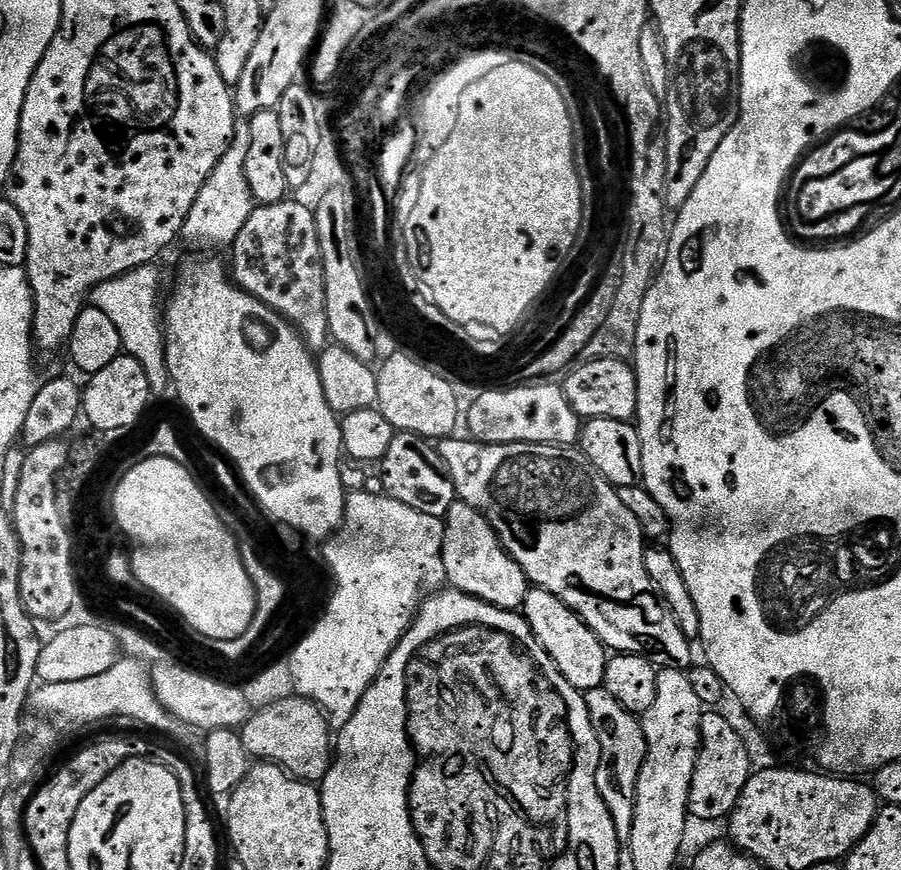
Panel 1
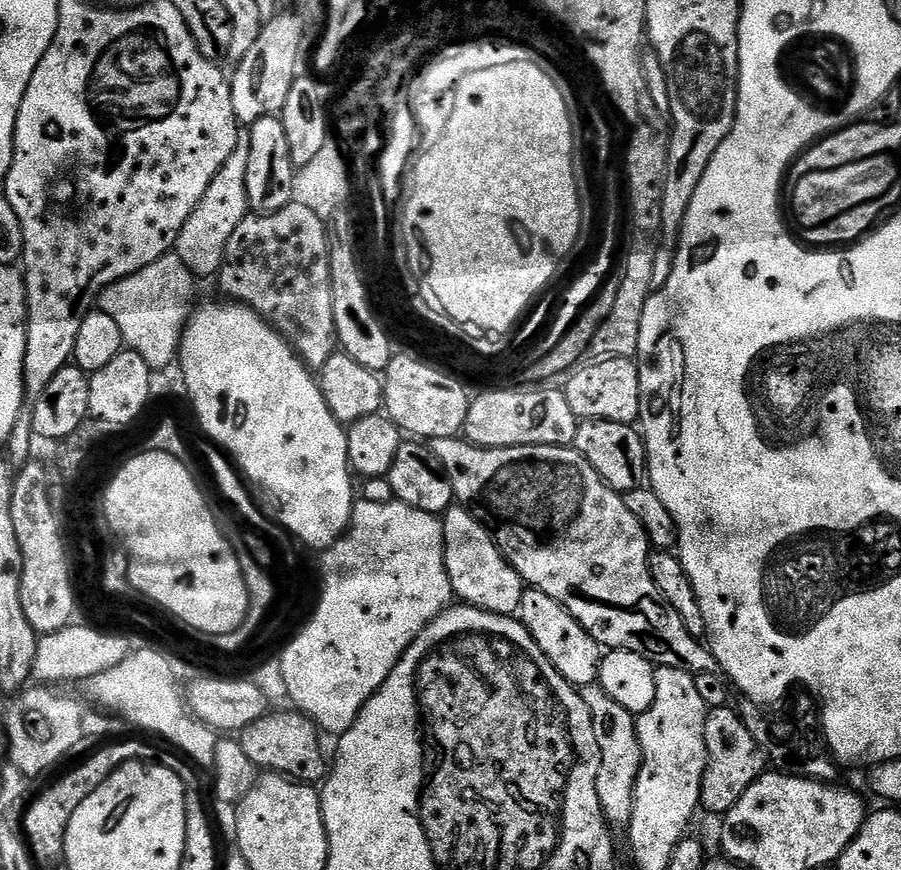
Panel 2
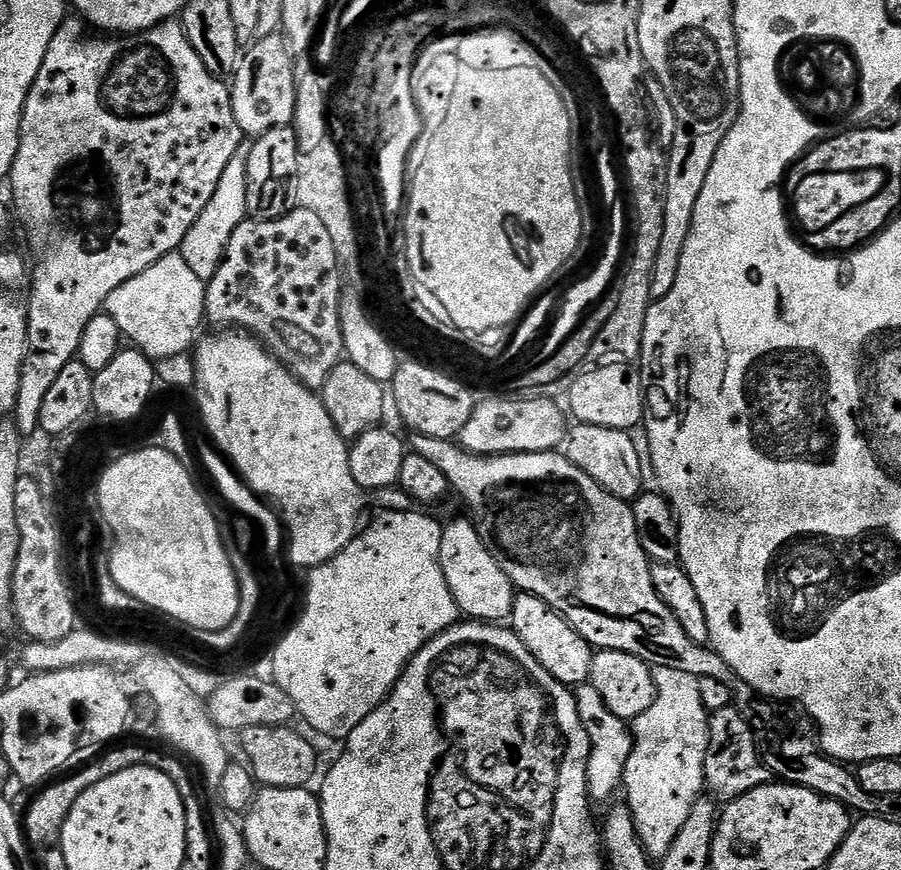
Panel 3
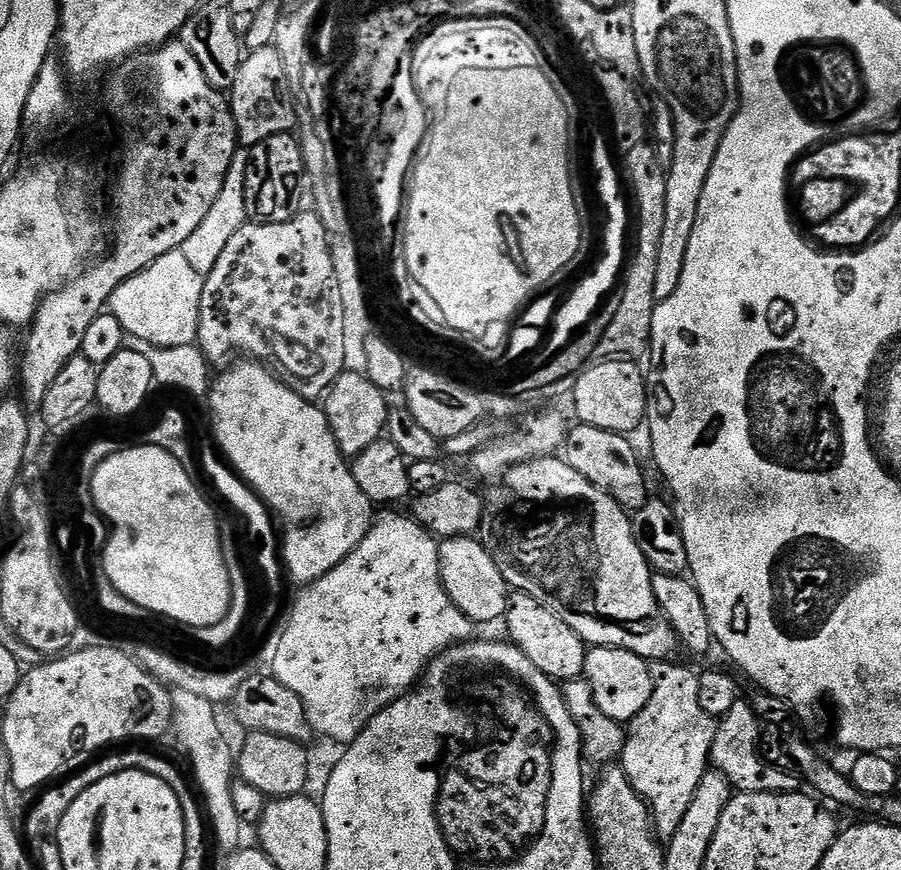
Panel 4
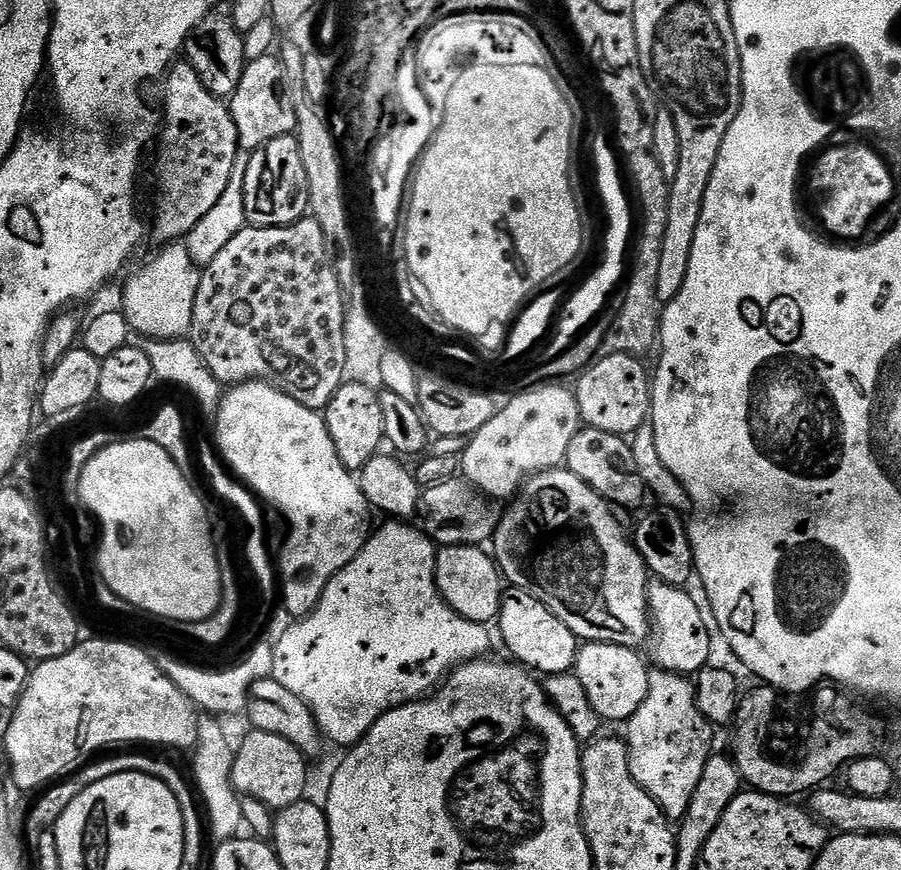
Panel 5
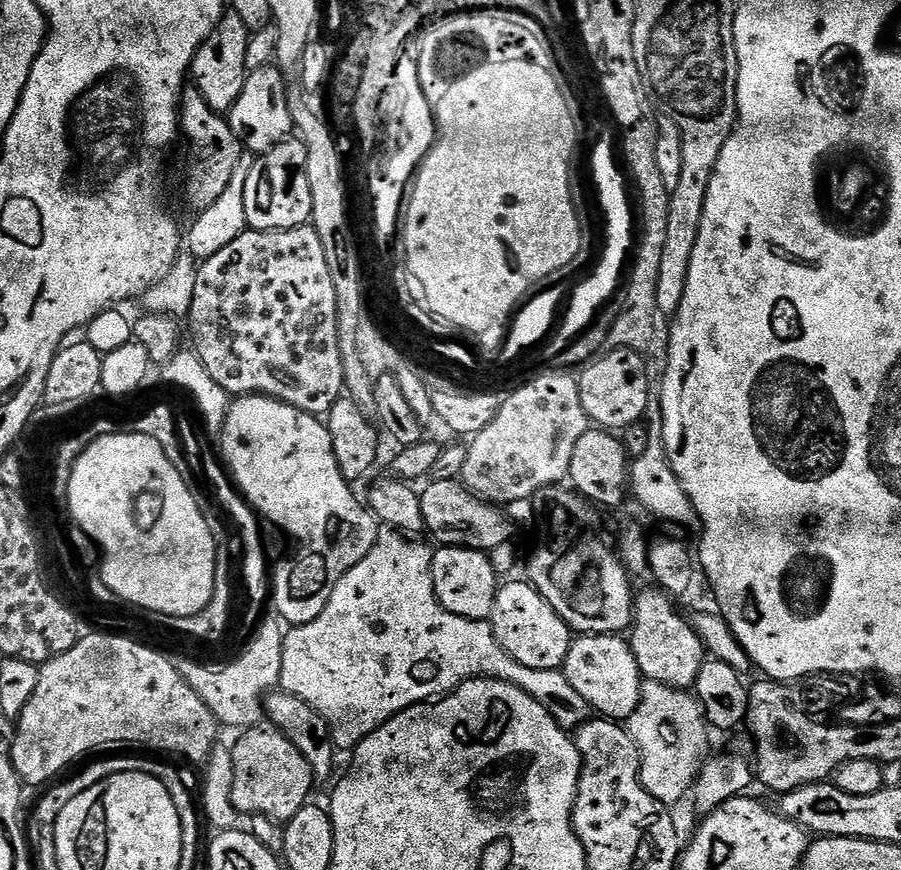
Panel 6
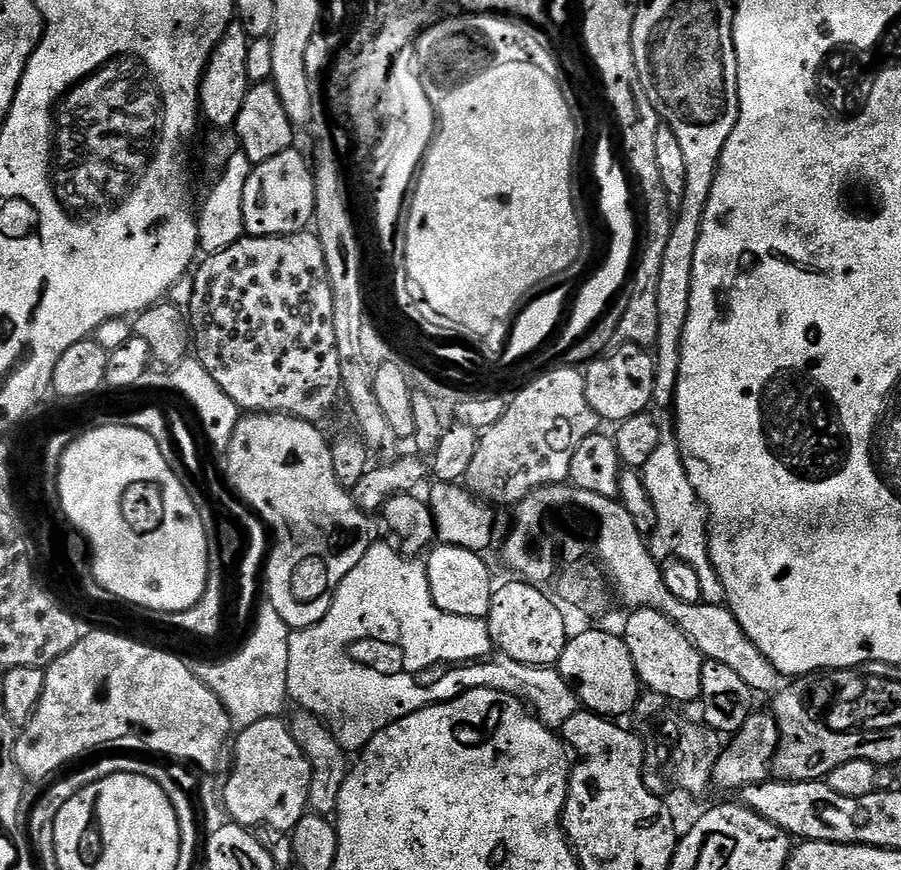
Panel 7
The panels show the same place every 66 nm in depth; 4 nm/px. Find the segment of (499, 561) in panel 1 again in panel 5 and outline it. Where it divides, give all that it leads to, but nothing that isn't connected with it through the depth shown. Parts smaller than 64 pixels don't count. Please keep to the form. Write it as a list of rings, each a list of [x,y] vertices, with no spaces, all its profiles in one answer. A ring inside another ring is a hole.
[[[470,544],[441,547],[436,554],[436,585],[440,596],[462,618],[488,626],[499,617],[502,573],[493,557]]]

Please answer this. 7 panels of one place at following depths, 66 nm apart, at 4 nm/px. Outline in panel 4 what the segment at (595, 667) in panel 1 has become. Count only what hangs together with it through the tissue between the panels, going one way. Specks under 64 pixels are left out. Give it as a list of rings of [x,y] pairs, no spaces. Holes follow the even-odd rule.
[[[513,591],[508,597],[508,620],[507,639],[542,670],[550,679],[557,682],[567,682],[569,680],[579,680],[584,674],[584,663],[588,657],[586,645],[554,610],[550,610],[542,602],[538,602],[530,594]]]

